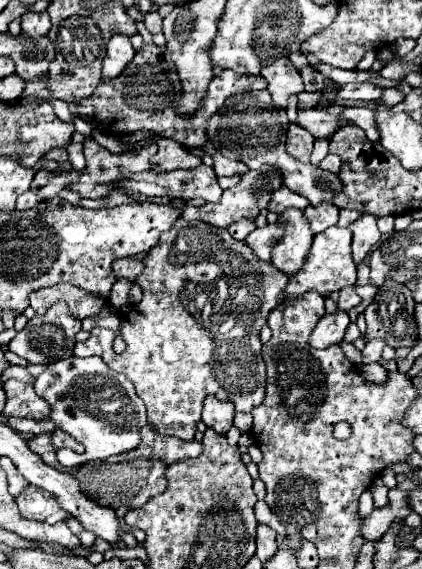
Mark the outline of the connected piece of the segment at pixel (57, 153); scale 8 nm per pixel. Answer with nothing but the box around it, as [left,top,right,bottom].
[34,147,72,172]

